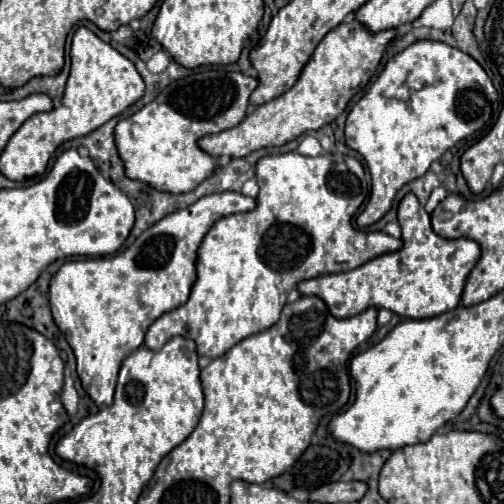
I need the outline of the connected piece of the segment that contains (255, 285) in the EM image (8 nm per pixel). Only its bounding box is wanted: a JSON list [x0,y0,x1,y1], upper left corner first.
[145,152,403,360]

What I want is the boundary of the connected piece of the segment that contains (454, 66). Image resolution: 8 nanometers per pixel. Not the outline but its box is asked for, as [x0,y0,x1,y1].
[345,40,497,228]

